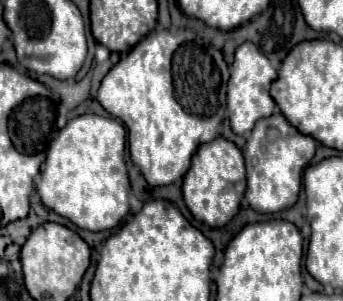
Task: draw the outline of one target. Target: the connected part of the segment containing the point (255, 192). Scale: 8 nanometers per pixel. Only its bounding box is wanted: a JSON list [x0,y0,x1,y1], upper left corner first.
[244,111,316,215]

